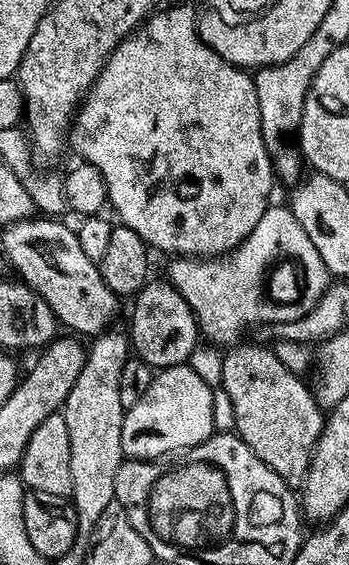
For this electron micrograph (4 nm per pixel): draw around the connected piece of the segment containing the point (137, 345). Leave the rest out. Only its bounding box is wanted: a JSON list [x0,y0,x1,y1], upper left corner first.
[128,280,200,371]

